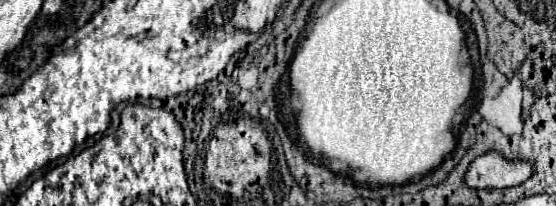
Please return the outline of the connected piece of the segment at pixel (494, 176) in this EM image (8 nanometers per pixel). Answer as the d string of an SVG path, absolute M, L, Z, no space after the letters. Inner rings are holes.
M491 151L471 161L465 171L465 185L469 189L507 189L525 183L533 171L535 167L531 161L513 161L499 151Z

